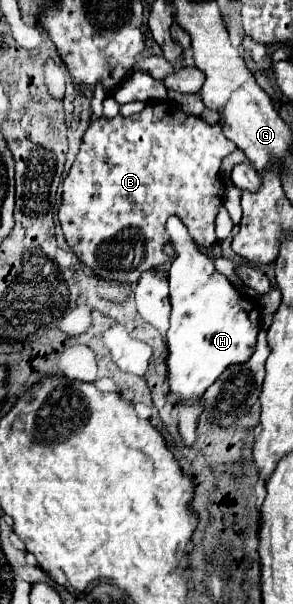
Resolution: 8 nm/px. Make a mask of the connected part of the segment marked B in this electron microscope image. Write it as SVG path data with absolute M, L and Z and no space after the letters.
M149 102L141 114L93 120L63 182L59 222L67 244L95 276L115 282L137 282L143 272L155 270L169 260L165 252L165 244L171 244L165 228L169 216L181 218L197 244L215 244L213 222L225 194L219 168L223 158L235 150L237 146L225 138L221 124L209 126L199 116L185 114L175 102Z

